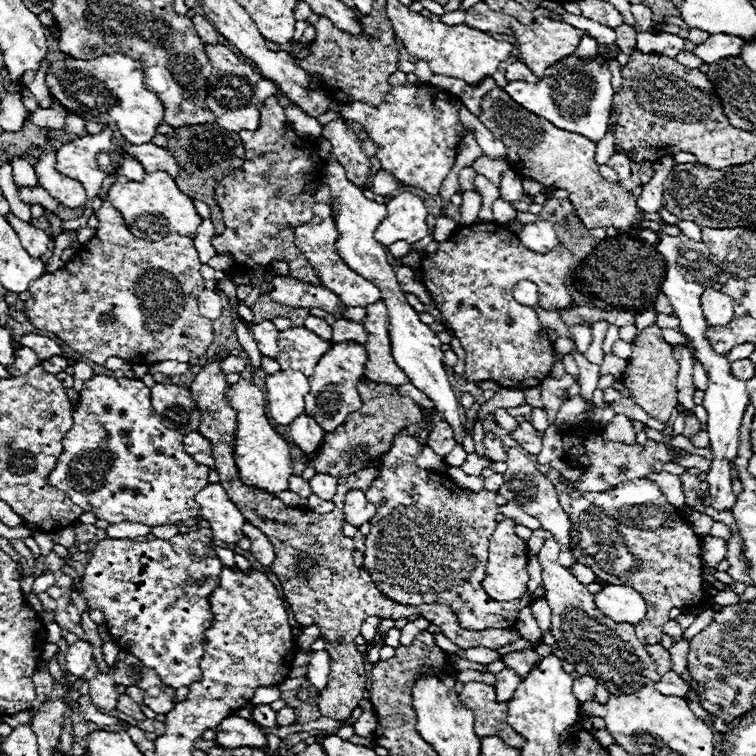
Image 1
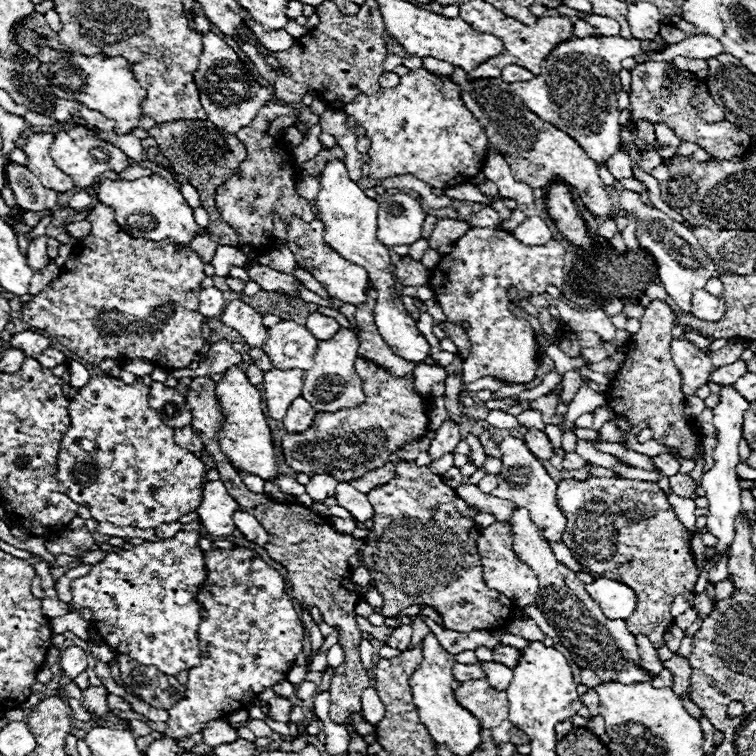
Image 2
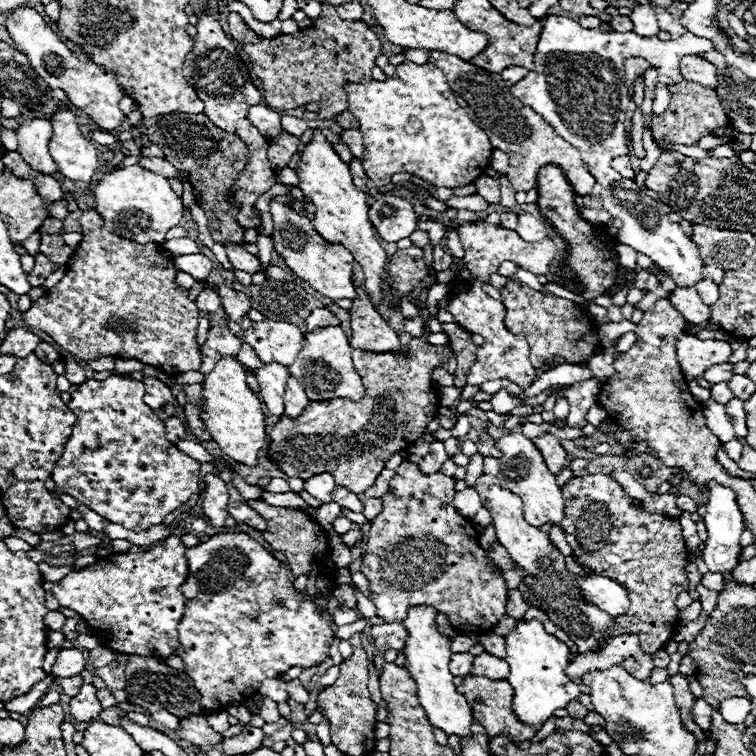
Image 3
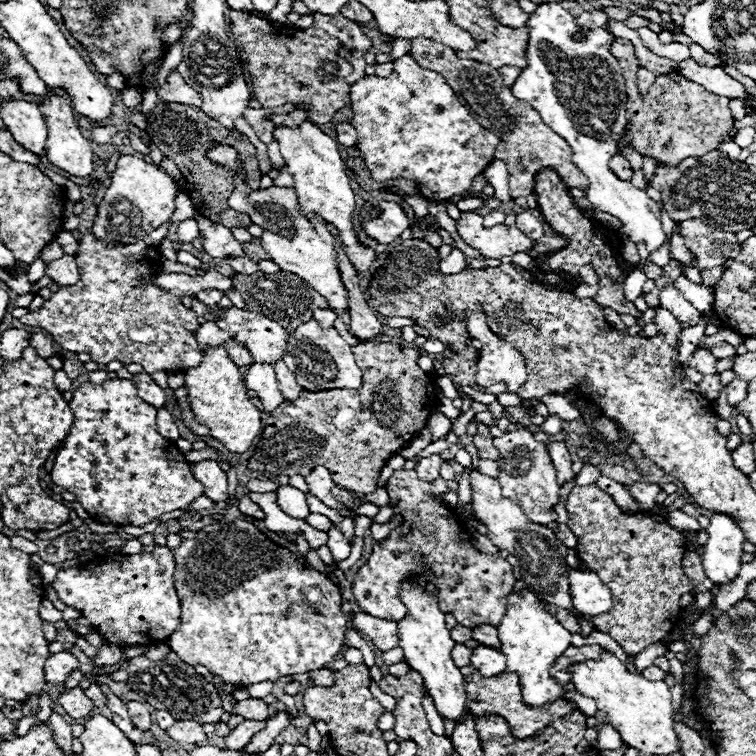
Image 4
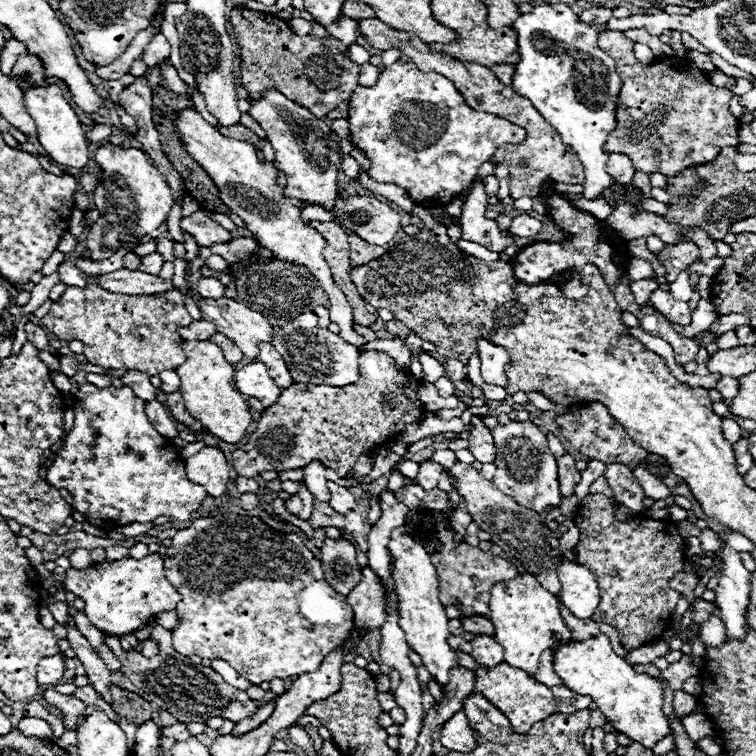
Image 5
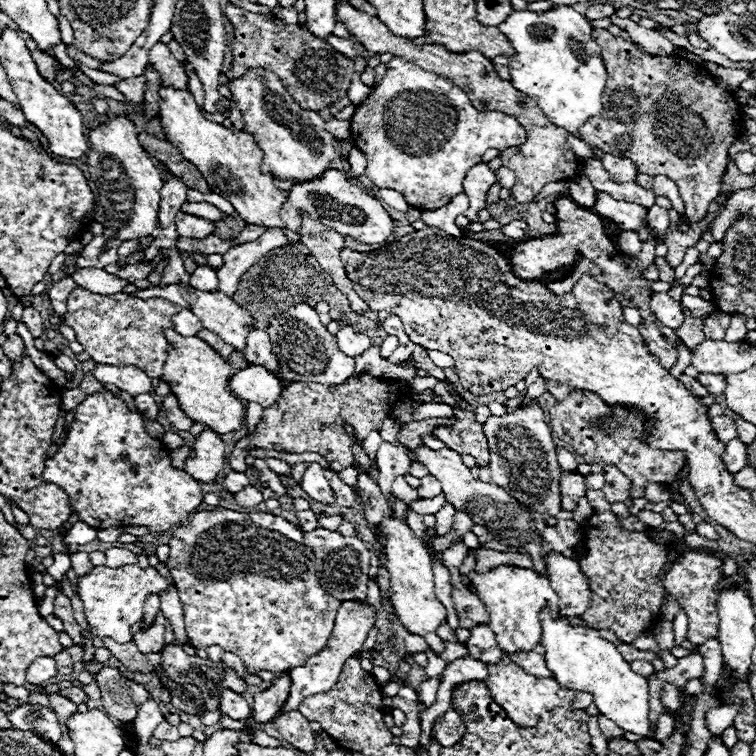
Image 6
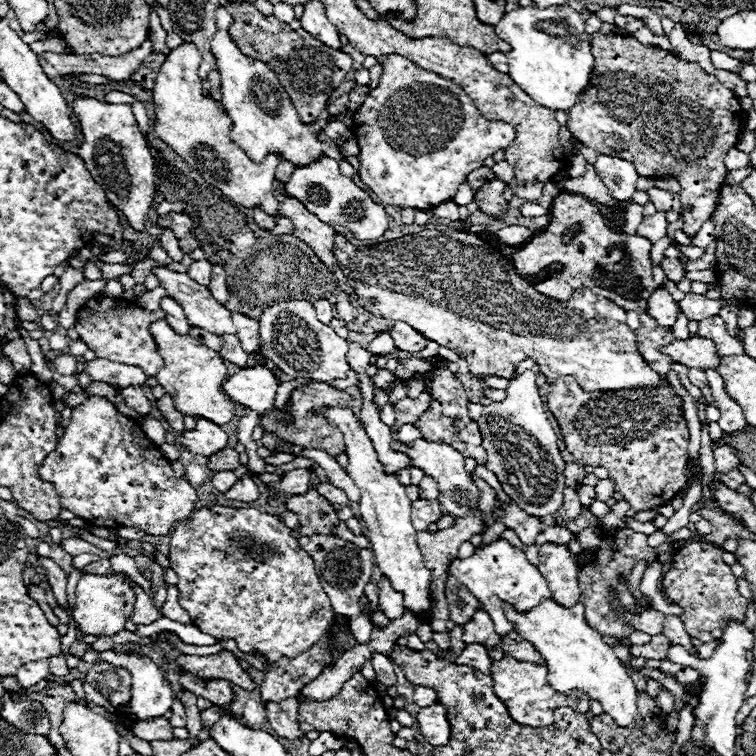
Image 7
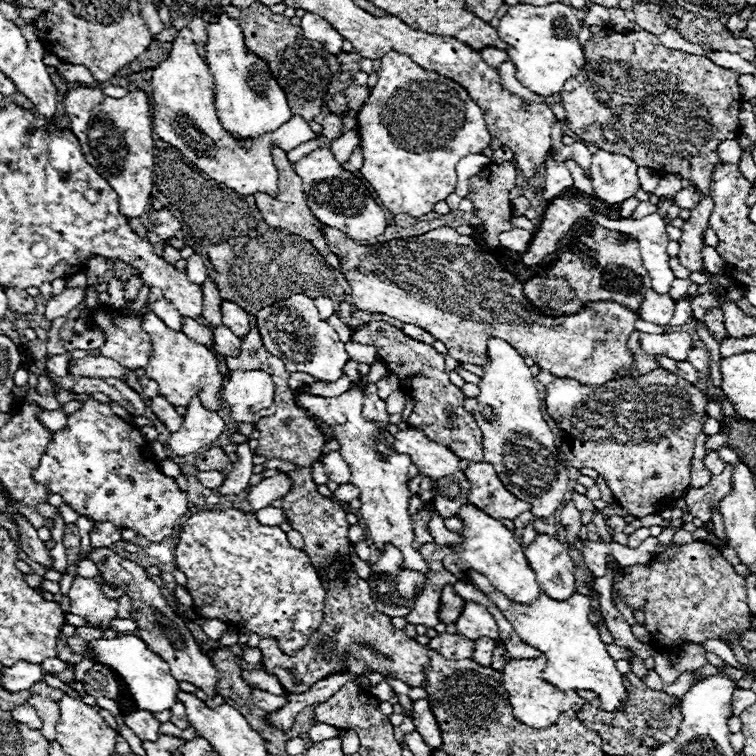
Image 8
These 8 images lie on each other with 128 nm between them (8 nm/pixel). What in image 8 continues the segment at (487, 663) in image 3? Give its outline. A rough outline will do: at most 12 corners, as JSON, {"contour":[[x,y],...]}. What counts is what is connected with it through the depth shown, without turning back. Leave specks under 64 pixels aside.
{"contour":[[466,600],[454,622],[470,640],[498,640],[494,616],[478,602]]}

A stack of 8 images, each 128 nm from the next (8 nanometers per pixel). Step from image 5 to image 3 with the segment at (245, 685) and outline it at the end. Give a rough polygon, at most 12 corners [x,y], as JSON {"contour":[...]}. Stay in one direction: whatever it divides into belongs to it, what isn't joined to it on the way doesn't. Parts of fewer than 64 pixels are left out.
{"contour":[[278,678],[262,682],[260,696],[288,702],[286,682]]}

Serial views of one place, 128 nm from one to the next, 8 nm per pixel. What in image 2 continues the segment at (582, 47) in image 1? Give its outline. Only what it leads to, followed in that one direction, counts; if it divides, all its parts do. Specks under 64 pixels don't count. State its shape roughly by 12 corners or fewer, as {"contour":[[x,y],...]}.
{"contour":[[582,19],[573,24],[578,38],[595,35],[595,29]]}

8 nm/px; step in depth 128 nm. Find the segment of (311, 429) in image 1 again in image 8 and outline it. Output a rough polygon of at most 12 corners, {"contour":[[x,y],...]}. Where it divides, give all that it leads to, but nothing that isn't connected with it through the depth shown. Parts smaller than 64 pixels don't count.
{"contour":[[222,300],[222,324],[236,336],[250,330],[248,314]]}

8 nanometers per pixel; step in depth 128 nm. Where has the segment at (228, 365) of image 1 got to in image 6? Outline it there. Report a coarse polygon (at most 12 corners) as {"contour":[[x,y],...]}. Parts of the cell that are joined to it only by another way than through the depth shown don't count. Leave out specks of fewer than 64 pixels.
{"contour":[[186,308],[174,318],[174,330],[182,336],[196,336],[200,320]]}

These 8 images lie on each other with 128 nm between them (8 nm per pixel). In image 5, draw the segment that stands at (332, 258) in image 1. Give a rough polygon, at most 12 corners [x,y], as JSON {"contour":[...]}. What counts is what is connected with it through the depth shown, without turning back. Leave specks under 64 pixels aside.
{"contour":[[196,108],[176,114],[192,160],[278,260],[304,264],[352,346],[352,308],[278,172],[250,142],[222,136]]}

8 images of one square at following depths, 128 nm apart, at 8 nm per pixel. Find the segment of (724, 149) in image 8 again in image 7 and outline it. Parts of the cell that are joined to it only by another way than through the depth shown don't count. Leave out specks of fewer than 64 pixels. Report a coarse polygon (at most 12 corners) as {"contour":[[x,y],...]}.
{"contour":[[730,148],[724,164],[738,170],[748,164],[748,156],[738,148]]}

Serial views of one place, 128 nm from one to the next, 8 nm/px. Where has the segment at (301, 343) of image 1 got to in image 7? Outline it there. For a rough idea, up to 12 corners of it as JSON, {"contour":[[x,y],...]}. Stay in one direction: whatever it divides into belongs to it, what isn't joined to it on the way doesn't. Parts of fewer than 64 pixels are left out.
{"contour":[[166,266],[152,268],[192,326],[236,334],[230,310],[206,286]]}

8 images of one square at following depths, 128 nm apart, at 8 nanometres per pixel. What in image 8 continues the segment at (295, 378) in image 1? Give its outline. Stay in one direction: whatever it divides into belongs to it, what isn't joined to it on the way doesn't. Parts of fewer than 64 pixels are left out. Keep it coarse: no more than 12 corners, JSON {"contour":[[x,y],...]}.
{"contour":[[232,370],[222,400],[236,422],[274,404],[262,370]]}

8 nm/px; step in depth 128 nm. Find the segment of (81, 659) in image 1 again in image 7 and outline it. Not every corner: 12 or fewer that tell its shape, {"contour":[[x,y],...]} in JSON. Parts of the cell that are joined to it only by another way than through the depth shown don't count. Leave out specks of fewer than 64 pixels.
{"contour":[[34,660],[20,666],[16,680],[30,688],[50,678],[48,660]]}

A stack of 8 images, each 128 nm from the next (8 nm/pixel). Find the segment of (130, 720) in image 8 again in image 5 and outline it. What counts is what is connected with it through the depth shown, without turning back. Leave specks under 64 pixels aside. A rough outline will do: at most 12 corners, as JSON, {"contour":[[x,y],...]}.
{"contour":[[182,722],[162,728],[160,734],[174,740],[188,740],[190,732]]}

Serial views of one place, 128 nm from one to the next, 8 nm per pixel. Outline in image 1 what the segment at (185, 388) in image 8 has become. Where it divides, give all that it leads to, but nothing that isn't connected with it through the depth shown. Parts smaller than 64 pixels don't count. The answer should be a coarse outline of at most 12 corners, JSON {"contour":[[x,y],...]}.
{"contour":[[228,388],[244,484],[288,490],[290,450],[268,422],[264,392]]}

